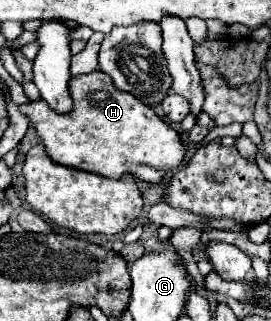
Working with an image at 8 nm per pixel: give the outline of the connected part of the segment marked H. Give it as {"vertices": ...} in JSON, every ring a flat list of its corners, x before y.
{"vertices":[[93,70,89,74,71,76,69,94,73,106,67,114,57,114,41,98,19,106,53,162,107,178,121,178,129,172,149,184,159,184,181,164,185,146,179,134,165,124,151,106,139,102,129,92,115,90,105,72]]}

